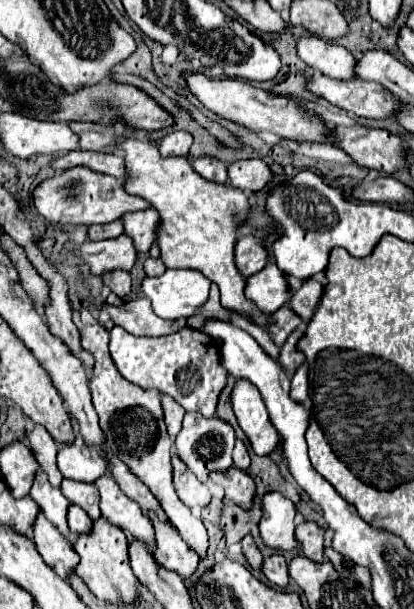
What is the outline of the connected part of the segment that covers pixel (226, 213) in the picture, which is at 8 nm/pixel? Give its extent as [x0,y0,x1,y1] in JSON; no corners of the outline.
[115,126,261,322]

